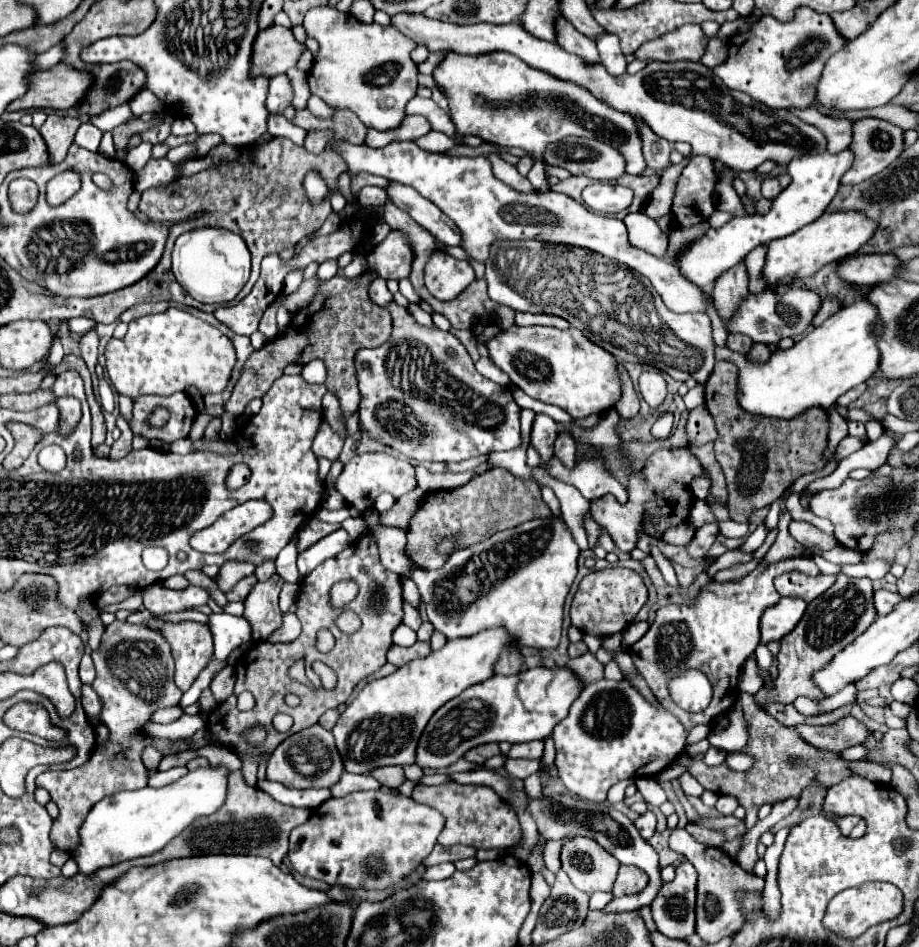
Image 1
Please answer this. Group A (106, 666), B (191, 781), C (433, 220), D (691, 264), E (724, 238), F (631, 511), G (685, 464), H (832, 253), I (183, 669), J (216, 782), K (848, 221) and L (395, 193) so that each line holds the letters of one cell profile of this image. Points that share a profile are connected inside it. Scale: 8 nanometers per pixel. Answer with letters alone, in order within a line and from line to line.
A
B J
C L
D E
F G
H K
I

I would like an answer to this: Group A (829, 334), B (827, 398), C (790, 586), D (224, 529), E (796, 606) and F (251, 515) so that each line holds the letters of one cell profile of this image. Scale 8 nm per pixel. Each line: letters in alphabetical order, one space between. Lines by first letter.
A B
C
D F
E

